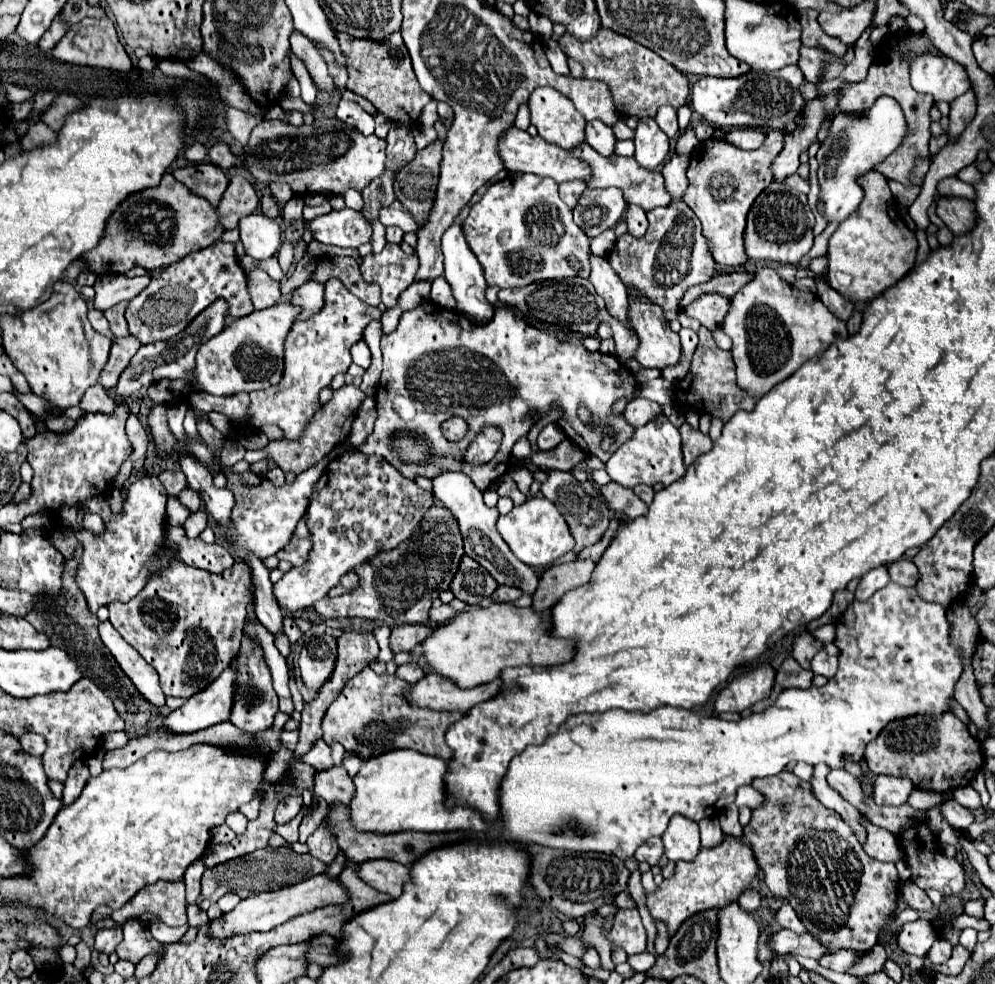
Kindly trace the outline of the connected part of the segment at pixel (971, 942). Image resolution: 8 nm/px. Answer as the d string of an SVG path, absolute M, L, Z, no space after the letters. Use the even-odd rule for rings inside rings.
M965 928L965 930L961 930L959 942L961 942L972 955L975 944L977 944L977 930L973 930L973 928Z

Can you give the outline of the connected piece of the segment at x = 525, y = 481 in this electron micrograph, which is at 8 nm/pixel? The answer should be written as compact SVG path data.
M517 468L511 472L511 478L517 482L519 490L529 498L529 486L533 482L533 472L529 468Z

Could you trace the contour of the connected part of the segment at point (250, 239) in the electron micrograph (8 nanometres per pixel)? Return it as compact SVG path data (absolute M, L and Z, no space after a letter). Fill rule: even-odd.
M251 214L239 220L241 242L251 258L265 260L279 252L281 226L263 214Z

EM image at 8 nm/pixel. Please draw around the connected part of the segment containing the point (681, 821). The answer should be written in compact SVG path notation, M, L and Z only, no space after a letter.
M675 814L663 834L663 844L665 844L665 856L669 860L673 862L693 860L701 848L697 822Z

